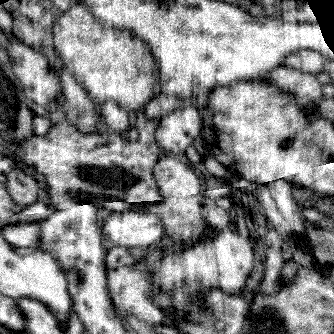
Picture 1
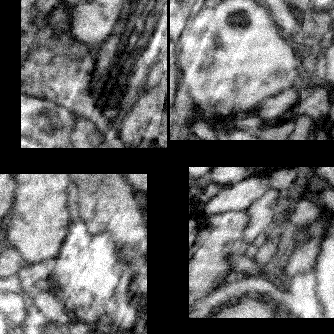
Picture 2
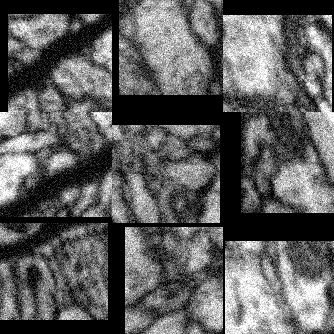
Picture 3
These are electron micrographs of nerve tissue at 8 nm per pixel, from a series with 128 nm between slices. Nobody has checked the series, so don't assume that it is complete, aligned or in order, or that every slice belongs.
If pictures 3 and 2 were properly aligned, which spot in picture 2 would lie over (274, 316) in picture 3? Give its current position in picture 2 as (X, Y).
(195, 58)

